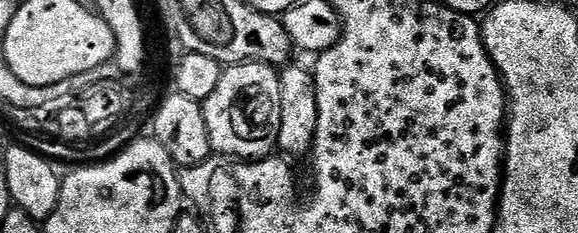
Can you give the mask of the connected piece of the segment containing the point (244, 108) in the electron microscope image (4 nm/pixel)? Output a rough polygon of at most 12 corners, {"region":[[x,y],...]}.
{"region":[[223,71],[202,104],[210,146],[238,162],[277,149],[281,75]]}

